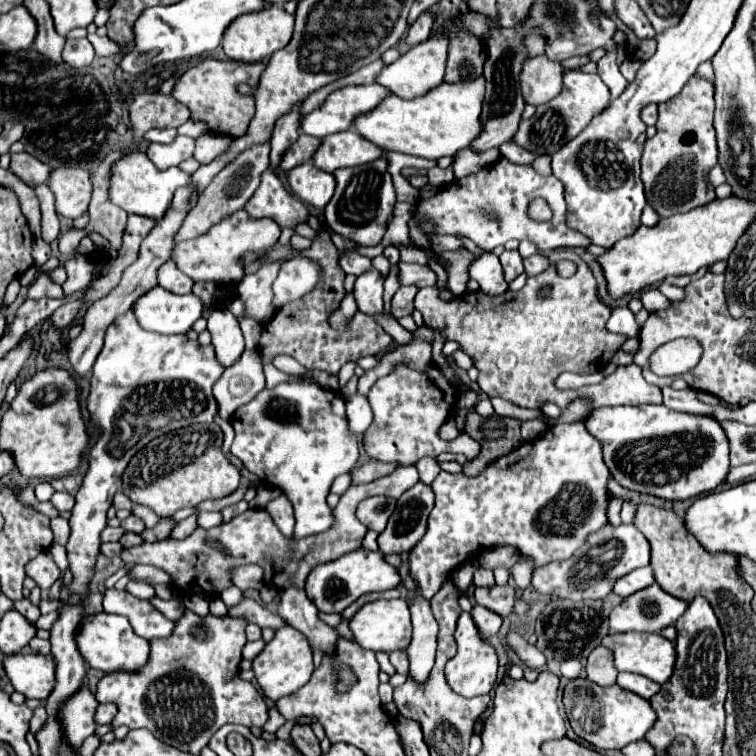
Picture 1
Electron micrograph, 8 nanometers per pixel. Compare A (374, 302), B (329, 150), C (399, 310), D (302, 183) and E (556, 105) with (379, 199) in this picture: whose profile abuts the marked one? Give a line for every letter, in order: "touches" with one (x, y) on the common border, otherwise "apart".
A: apart
B: touches (358, 164)
C: apart
D: touches (334, 190)
E: apart

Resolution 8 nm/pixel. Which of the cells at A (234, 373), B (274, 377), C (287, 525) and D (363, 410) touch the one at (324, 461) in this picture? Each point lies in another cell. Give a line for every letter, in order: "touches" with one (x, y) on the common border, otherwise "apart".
A: touches (246, 402)
B: touches (283, 382)
C: touches (293, 512)
D: touches (347, 419)

